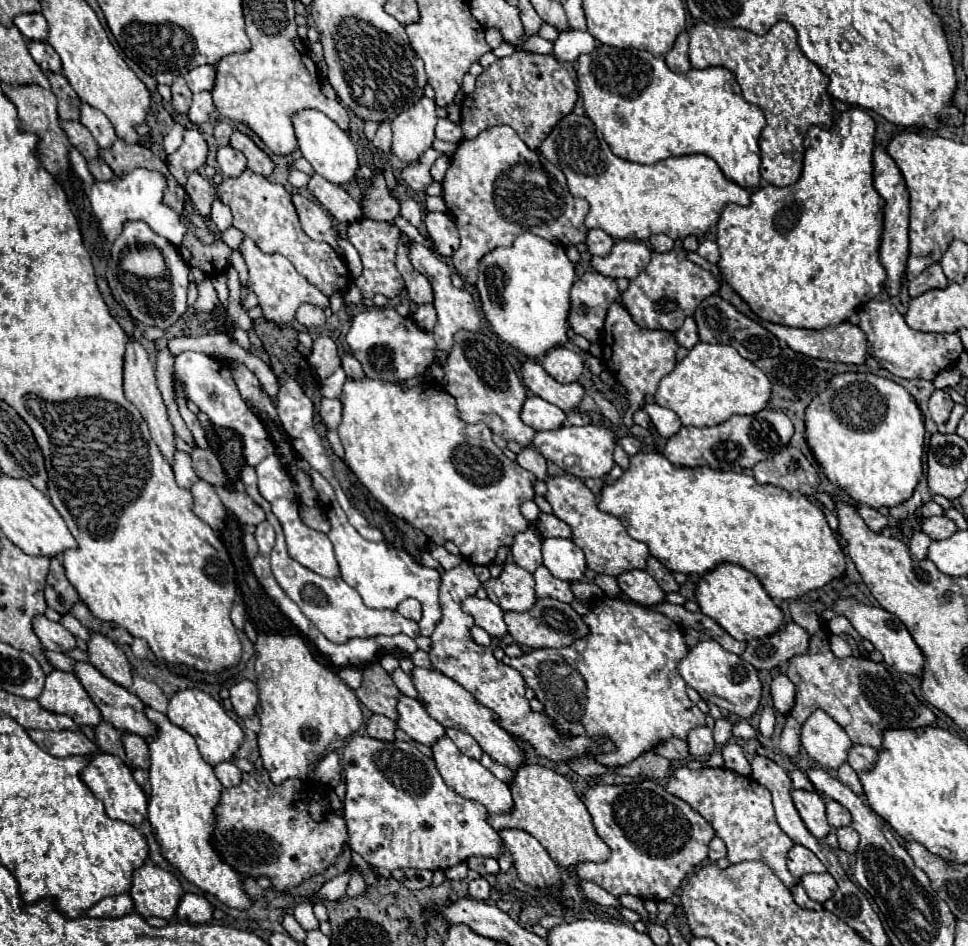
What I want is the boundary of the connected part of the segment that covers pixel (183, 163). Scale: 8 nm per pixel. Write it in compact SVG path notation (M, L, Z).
M188 129L184 131L182 145L172 155L168 155L166 165L168 171L176 177L176 181L184 187L186 177L192 171L202 169L206 165L206 155L208 155L208 147L204 137L196 129Z

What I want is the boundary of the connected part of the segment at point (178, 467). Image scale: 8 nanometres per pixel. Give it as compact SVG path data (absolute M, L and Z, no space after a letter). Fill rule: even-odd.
M176 451L172 469L174 469L174 475L176 475L176 483L182 489L190 489L194 485L194 481L198 481L198 476L192 467L191 456L183 451Z

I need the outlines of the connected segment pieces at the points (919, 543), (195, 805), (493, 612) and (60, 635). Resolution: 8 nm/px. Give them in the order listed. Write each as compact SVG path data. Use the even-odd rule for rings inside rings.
M916 529L914 533L912 533L912 539L910 539L910 543L908 543L908 549L910 549L910 555L914 557L914 559L924 559L926 557L926 553L928 553L928 545L930 545L930 537L928 535L924 535L920 529Z
M146 707L150 721L158 725L158 735L148 741L150 747L150 783L152 797L148 803L148 821L154 829L154 837L160 843L166 861L176 867L190 883L204 893L218 897L224 905L234 909L250 909L254 901L244 889L242 875L218 857L212 847L212 833L216 825L214 809L220 803L222 783L216 779L214 769L202 759L196 741L184 729L170 723L170 719L150 707Z
M468 597L462 601L462 611L468 613L478 627L482 627L490 637L504 637L506 635L506 623L504 623L504 611L492 603L490 599L478 599Z
M44 615L34 619L34 633L40 637L42 645L48 651L68 653L76 647L76 637L68 629L64 629L60 623L48 621Z

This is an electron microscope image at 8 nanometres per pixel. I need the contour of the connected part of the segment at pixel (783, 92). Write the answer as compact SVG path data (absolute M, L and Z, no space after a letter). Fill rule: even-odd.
M778 21L766 35L758 37L744 29L696 23L690 29L690 63L694 69L706 69L706 67L718 65L734 73L738 85L742 87L744 99L758 105L766 115L766 125L758 139L760 157L762 157L762 167L760 167L762 179L776 187L786 187L786 185L796 183L802 173L806 131L810 125L818 125L822 129L828 129L832 125L832 97L826 91L830 79L800 51L796 43L794 27L786 21Z

